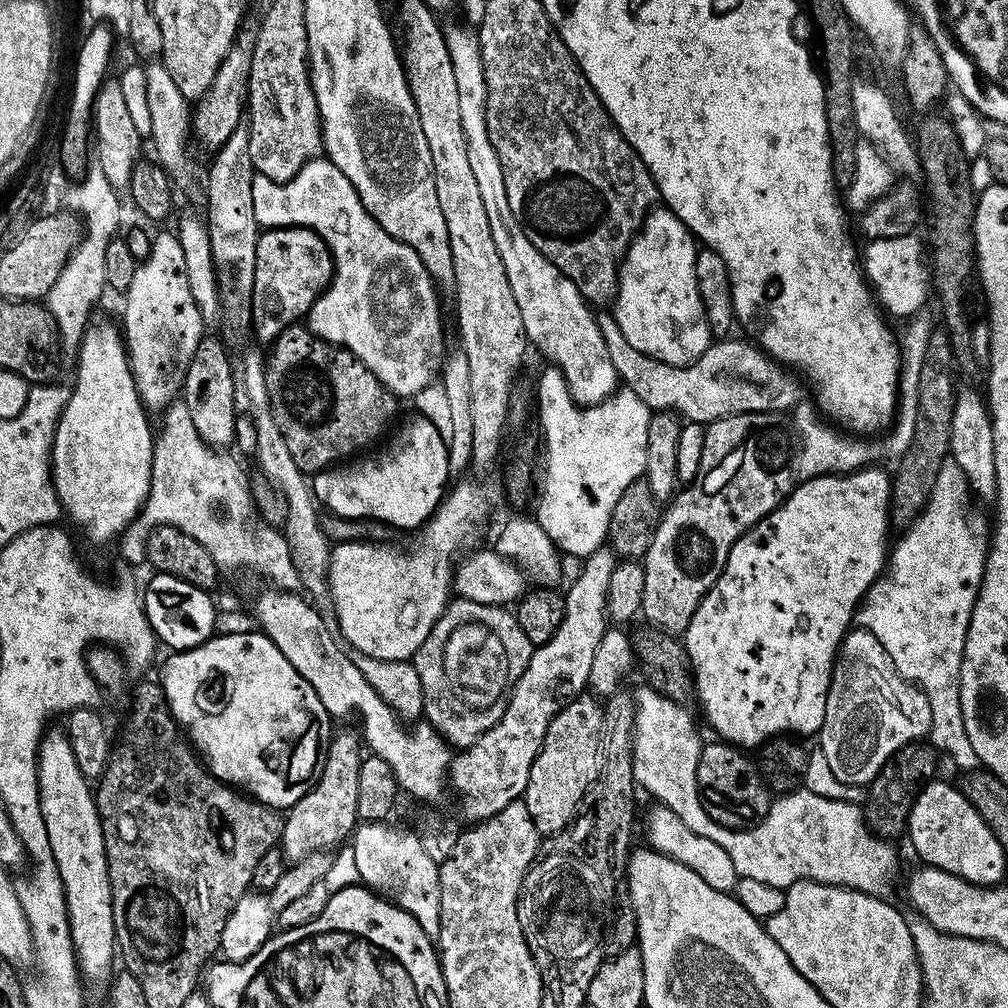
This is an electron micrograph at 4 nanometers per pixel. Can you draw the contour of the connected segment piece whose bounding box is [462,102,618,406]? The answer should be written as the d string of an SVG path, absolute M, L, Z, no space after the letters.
M470 102L464 104L462 114L462 126L468 143L470 154L470 170L474 170L474 179L478 182L478 190L482 193L482 206L486 206L486 218L490 218L490 230L494 234L494 246L498 246L498 254L502 258L502 266L506 266L506 278L510 278L510 290L514 290L514 302L518 302L518 314L522 314L522 326L527 343L532 344L564 375L564 381L568 387L568 393L573 400L581 406L597 404L612 395L618 387L618 377L609 351L606 350L606 342L599 332L593 311L589 308L580 291L554 266L533 243L528 239L527 231L516 229L517 221L510 210L510 202L506 198L506 186L504 185L504 171L498 162L498 154L488 137L486 122L484 121L483 103Z

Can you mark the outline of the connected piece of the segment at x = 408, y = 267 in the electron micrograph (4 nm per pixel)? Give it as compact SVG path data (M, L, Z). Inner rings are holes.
M317 158L306 162L302 170L293 180L287 180L284 184L273 184L271 182L263 185L265 188L259 189L258 196L254 202L254 216L263 229L304 227L311 228L322 237L328 244L328 249L332 252L333 274L327 288L325 288L316 303L307 314L307 327L321 340L328 341L342 348L347 348L352 355L356 356L364 363L372 373L379 378L388 391L397 398L412 396L415 392L420 392L432 380L432 375L439 373L442 368L442 351L440 352L440 316L434 309L439 306L440 300L436 297L437 285L431 279L422 278L422 265L418 254L408 244L394 242L392 236L376 219L371 216L361 206L358 194L354 186L334 166L327 158ZM392 259L392 264L396 264L396 280L414 280L416 290L420 294L420 309L412 314L412 328L406 334L400 336L386 336L382 330L398 330L392 324L384 322L378 318L374 312L372 300L370 300L370 280L374 280L374 274Z

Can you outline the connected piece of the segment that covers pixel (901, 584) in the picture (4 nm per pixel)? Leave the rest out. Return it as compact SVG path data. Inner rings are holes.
M947 458L941 464L937 482L930 491L928 501L919 516L903 533L900 541L895 541L886 560L886 574L881 574L867 592L864 593L855 613L854 620L865 628L890 654L901 678L915 684L926 694L930 702L932 725L927 739L937 753L949 756L960 768L977 767L974 746L966 735L966 722L962 722L962 702L960 701L960 663L966 642L966 630L970 626L970 614L984 581L984 567L988 561L990 524L984 521L980 512L972 509L974 493L962 466Z

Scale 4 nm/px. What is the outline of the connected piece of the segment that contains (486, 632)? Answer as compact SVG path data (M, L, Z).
M453 599L414 657L418 678L422 678L423 719L431 724L433 730L440 733L453 749L463 750L478 742L478 738L486 734L486 730L490 730L498 722L498 718L502 718L508 705L506 697L518 682L518 678L522 678L533 649L530 638L522 634L522 626L518 626L515 615L507 607Z

